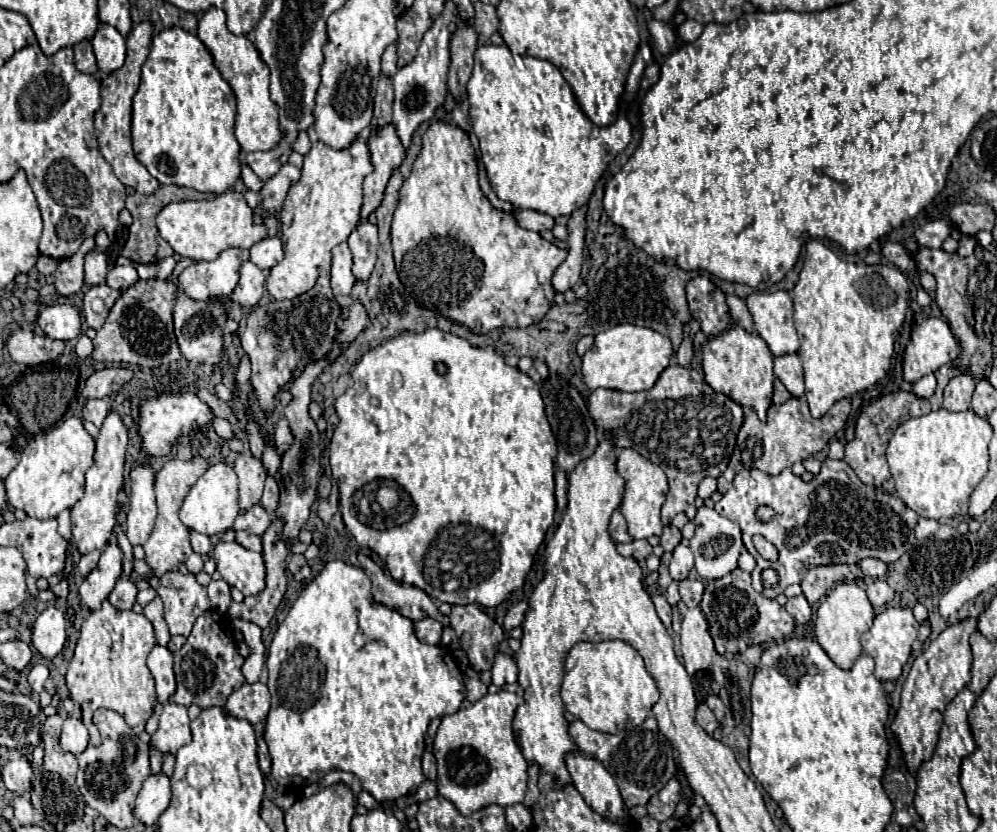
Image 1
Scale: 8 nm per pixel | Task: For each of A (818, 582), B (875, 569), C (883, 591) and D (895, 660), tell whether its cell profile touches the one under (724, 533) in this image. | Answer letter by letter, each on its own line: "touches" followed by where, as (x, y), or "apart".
A: apart
B: apart
C: apart
D: apart

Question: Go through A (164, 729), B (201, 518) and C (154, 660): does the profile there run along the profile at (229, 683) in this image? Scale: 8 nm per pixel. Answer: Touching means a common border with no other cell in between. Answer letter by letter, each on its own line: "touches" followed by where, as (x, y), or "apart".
A: touches (178, 703)
B: apart
C: touches (174, 676)

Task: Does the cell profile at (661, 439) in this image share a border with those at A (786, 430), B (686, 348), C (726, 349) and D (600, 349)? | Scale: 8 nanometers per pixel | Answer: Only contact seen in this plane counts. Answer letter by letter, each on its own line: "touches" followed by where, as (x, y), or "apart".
A: touches (739, 429)
B: touches (681, 365)
C: touches (718, 392)
D: touches (635, 391)

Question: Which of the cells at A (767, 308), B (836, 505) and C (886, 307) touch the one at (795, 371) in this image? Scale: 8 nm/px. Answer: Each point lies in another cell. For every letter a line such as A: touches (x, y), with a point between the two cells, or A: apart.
A: touches (785, 354)
B: apart
C: touches (803, 373)

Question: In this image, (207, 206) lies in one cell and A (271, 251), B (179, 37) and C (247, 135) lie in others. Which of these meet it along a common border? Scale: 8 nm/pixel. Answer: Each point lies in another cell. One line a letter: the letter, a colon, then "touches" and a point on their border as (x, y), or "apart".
A: touches (256, 242)
B: touches (223, 191)
C: apart

